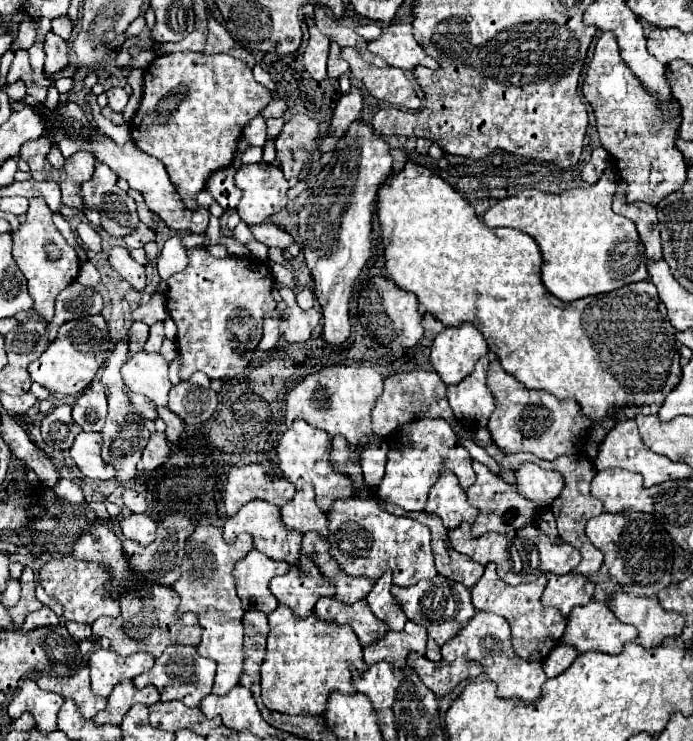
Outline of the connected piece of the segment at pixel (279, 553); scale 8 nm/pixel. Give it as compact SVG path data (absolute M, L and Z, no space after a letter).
M252 499L252 501L248 501L236 515L232 515L232 517L226 519L226 525L224 525L224 539L226 539L228 543L232 543L232 541L236 539L236 535L240 535L240 533L244 533L244 531L252 535L254 547L256 547L258 551L270 555L272 559L286 561L286 563L290 563L290 565L298 563L302 533L286 529L286 525L284 525L282 519L280 519L280 509L274 507L272 503L262 501L262 499Z

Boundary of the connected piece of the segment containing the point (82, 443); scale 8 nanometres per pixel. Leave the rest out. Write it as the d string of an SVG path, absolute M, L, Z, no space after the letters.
M78 433L74 445L70 447L70 457L78 465L78 469L92 479L110 479L114 477L114 469L106 465L100 457L102 437L100 433Z

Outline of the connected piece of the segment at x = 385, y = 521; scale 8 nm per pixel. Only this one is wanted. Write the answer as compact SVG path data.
M352 495L348 499L336 499L328 511L328 529L330 553L348 575L378 579L386 569L392 569L392 581L400 587L414 585L422 579L434 579L438 575L430 547L430 529L416 519L388 513L376 497L362 499Z

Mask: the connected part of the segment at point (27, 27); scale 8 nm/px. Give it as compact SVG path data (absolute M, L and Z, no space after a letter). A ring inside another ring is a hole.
M26 15L20 25L18 25L18 41L16 45L12 45L12 51L18 47L18 49L30 49L30 45L34 43L34 37L36 37L36 31L38 31L38 21L30 15Z

